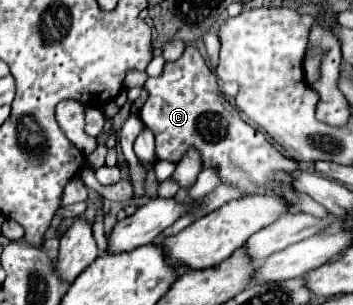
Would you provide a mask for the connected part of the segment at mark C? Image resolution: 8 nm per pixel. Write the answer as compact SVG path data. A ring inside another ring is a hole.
M187 47L185 49L185 53L183 53L183 57L179 59L179 61L175 61L175 63L165 63L165 69L163 69L163 75L161 77L157 77L157 79L153 79L153 77L149 77L147 79L147 83L145 83L145 89L149 91L149 99L145 101L145 105L141 107L141 111L139 111L139 117L141 117L141 121L143 123L147 123L149 125L149 129L153 131L153 135L155 135L155 161L171 161L171 163L179 163L181 161L181 157L191 149L191 147L195 147L199 153L201 153L201 159L203 159L203 169L209 169L209 167L215 167L217 169L217 173L219 173L219 179L221 179L221 183L223 185L229 185L229 187L237 187L237 189L241 189L243 191L243 195L271 195L271 197L281 197L281 199L285 199L283 195L281 195L281 191L277 189L277 185L279 183L283 183L283 185L287 185L287 181L283 181L283 179L277 179L277 173L283 173L283 175L293 175L295 171L301 171L301 167L299 167L299 163L297 161L293 161L293 159L289 159L289 157L285 157L283 153L279 153L269 141L267 141L267 137L259 131L259 129L255 129L253 125L249 125L249 123L245 123L241 117L239 117L239 111L225 99L225 95L221 93L221 89L219 89L219 83L217 83L217 77L213 75L213 71L205 65L205 59L201 57L201 53L195 49L195 47Z

